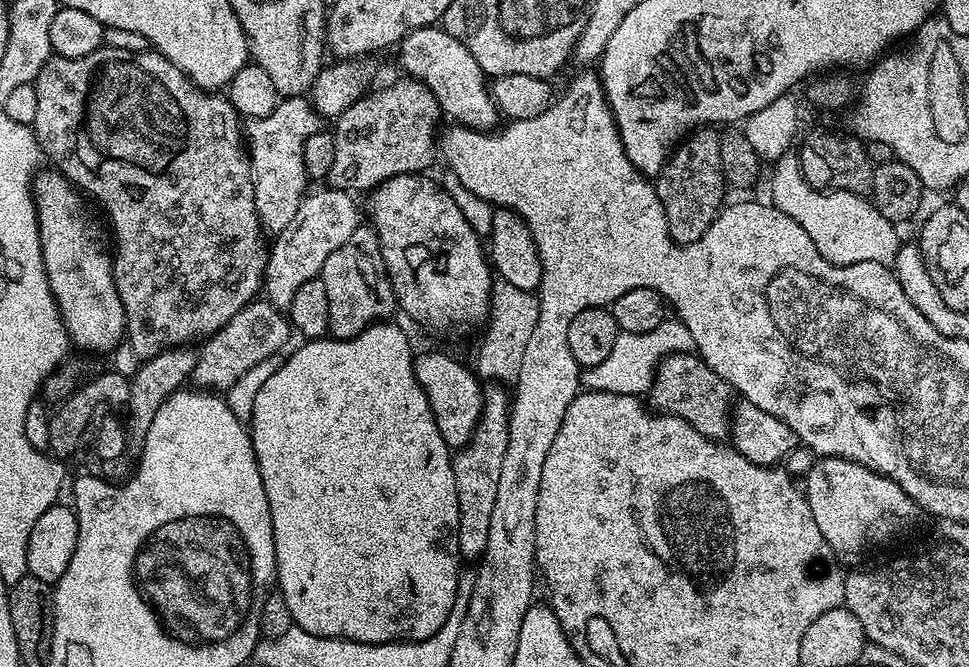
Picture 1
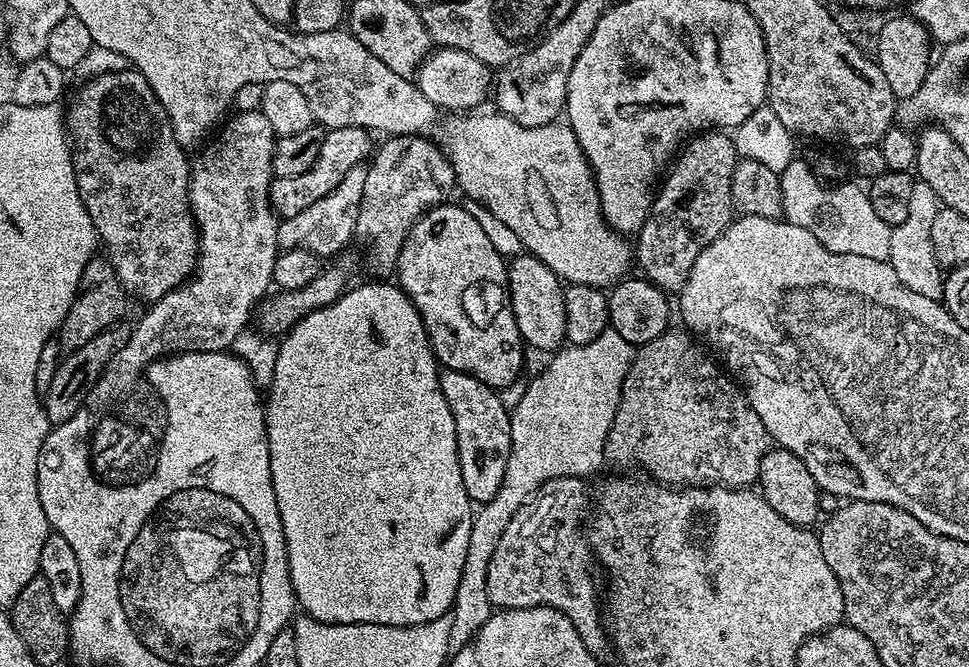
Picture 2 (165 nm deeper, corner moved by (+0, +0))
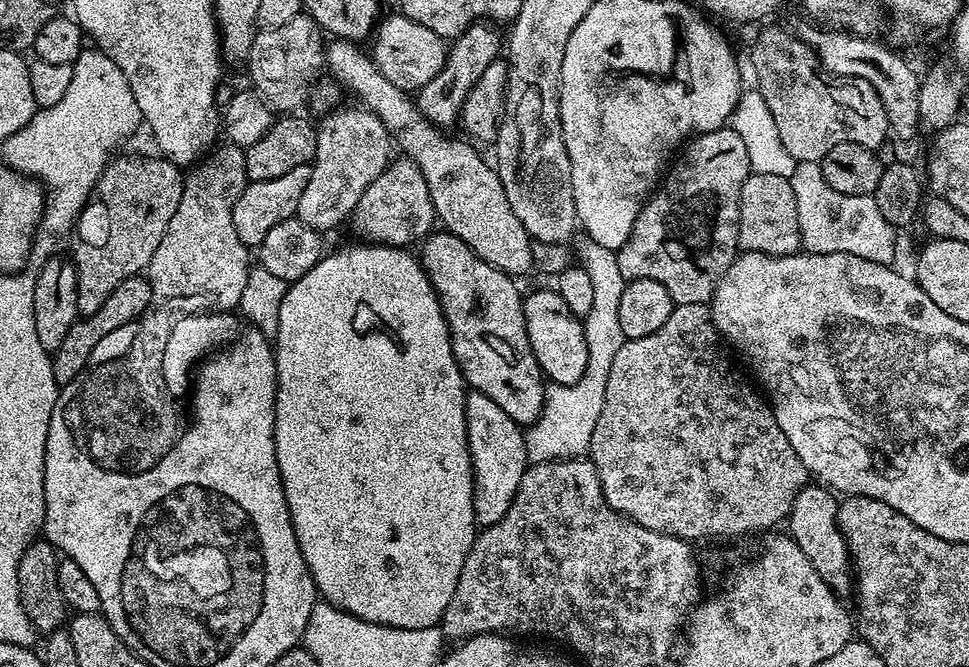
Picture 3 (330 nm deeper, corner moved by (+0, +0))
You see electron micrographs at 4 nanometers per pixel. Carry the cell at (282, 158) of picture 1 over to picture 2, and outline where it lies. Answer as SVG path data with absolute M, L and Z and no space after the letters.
M236 112L233 117L232 121L229 119L203 145L204 153L190 164L188 206L200 237L200 255L196 270L174 291L155 301L151 305L152 312L146 313L140 321L135 321L130 338L122 346L122 350L118 350L121 355L120 368L149 365L161 356L181 352L225 351L226 346L231 346L234 338L238 338L238 334L246 331L249 327L248 318L251 314L253 317L254 309L269 295L273 287L274 262L280 243L278 217L268 202L268 187L274 179L272 151L277 151L278 140L263 112Z

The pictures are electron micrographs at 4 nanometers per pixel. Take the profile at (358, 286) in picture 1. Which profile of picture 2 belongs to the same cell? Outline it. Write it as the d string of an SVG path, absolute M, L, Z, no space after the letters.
M390 136L383 142L385 144L375 149L367 165L355 234L357 241L368 244L364 256L362 252L362 260L368 263L376 278L388 278L395 273L404 239L414 222L445 199L432 173L432 164L443 165L446 160L435 140L427 136Z

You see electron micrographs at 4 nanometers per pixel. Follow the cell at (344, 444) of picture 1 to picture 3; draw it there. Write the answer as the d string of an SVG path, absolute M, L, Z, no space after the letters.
M355 243L349 248L340 248L337 252L329 251L317 262L314 270L291 281L282 298L278 330L274 337L274 442L278 470L288 503L288 513L292 516L294 534L298 538L302 558L306 558L306 566L316 583L317 593L327 603L366 622L406 630L435 628L443 621L446 606L450 606L450 598L454 598L458 574L462 574L462 562L466 562L466 554L470 554L470 546L476 541L478 531L472 493L472 459L466 434L468 392L464 375L454 358L452 339L444 312L440 309L440 299L436 297L423 264L415 255L411 256L411 251L402 248L391 248L388 244Z

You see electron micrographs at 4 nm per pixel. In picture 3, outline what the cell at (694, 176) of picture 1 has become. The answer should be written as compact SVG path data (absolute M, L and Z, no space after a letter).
M731 126L713 132L699 133L679 156L667 169L656 191L648 197L644 209L634 222L630 238L626 238L626 242L617 251L618 267L627 281L650 278L654 282L662 282L662 286L666 286L666 294L670 294L673 305L707 305L716 293L720 280L727 274L728 267L734 263L738 255L738 210L742 198L742 182L746 182L752 167L750 158L746 158L746 146L742 143L742 138L734 134Z

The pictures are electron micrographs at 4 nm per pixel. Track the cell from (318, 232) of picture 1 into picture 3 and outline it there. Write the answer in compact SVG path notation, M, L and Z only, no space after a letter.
M363 106L356 108L337 107L319 121L316 133L316 158L312 161L310 182L298 198L295 219L317 232L327 233L327 228L336 228L347 221L358 206L358 198L366 194L366 186L387 168L394 152L394 144L386 126Z

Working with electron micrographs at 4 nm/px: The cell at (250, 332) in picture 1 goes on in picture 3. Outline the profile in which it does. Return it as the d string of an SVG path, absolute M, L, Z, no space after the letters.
M407 158L393 159L387 168L366 186L366 194L358 198L358 206L352 212L350 224L356 227L361 241L370 244L388 244L391 248L407 249L408 244L423 241L437 227L434 202L430 202L430 190L426 178L414 161Z

